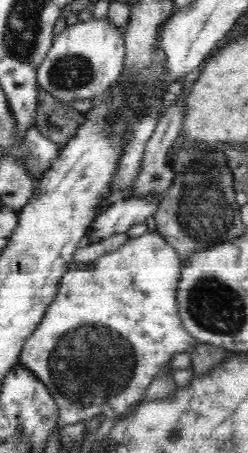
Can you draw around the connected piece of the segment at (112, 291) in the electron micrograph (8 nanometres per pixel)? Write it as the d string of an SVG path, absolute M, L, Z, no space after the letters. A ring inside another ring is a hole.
M156 230L127 239L115 250L99 256L86 270L67 270L58 293L38 327L19 354L20 366L32 372L49 389L59 409L58 426L77 424L94 416L123 416L133 406L162 367L177 352L191 352L199 342L182 326L176 303L180 279L179 253Z

